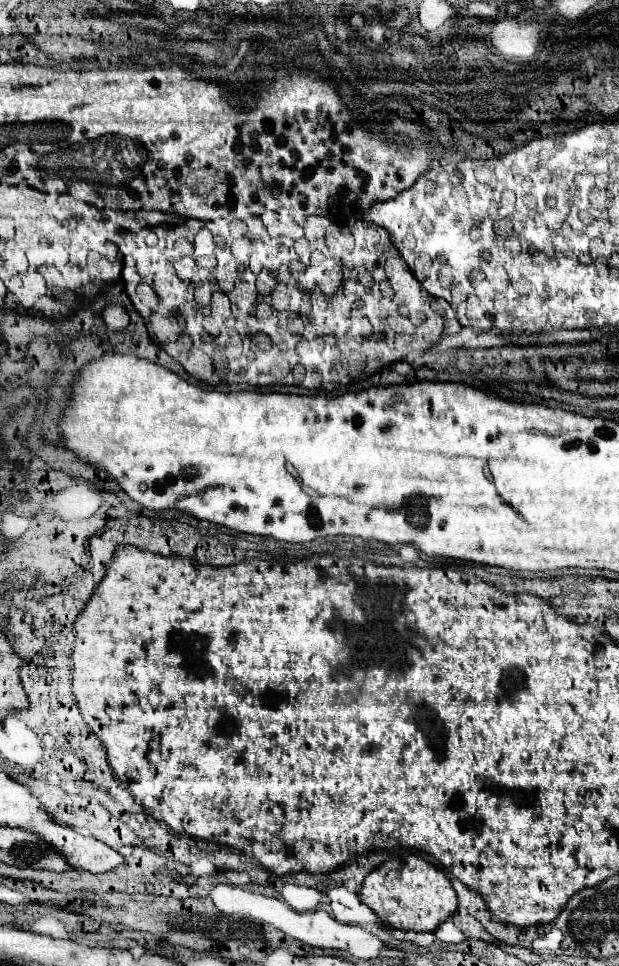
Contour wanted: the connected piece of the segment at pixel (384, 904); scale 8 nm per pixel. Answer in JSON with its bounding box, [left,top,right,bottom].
[358,854,456,932]

